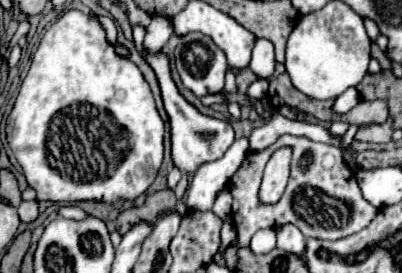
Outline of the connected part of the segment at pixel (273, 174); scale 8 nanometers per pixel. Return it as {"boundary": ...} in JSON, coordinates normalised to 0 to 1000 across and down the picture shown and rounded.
{"boundary":[[[716,535],[692,542],[657,623],[657,652],[652,652],[652,681],[647,681],[647,733],[662,747],[682,747],[697,733],[711,674],[716,674],[716,645],[721,645],[721,571],[726,549]]]}

